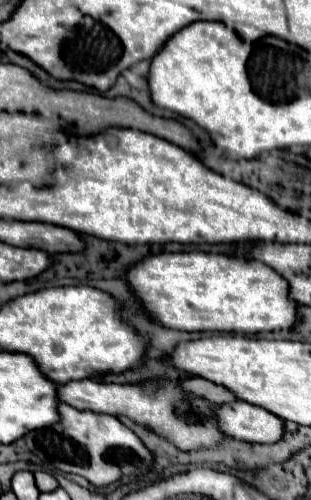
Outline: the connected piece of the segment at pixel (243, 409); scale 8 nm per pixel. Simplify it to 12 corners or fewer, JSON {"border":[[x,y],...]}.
{"border":[[241,400],[215,406],[219,432],[251,444],[283,436],[283,420]]}

